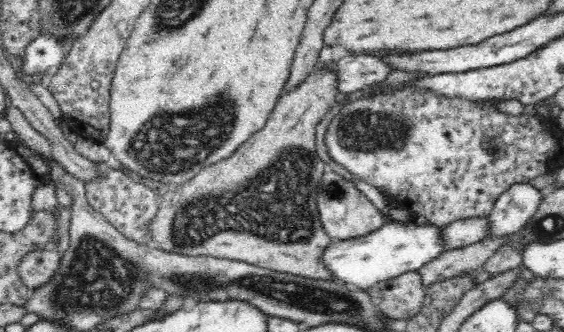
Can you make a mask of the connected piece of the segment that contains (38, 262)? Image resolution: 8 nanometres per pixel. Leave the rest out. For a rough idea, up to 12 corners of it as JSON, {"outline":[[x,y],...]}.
{"outline":[[49,247],[25,255],[18,273],[33,291],[57,275],[61,252]]}

